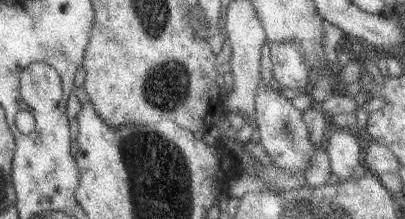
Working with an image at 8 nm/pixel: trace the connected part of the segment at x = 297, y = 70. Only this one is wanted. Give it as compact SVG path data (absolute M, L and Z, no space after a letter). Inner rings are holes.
M267 43L273 69L273 87L277 89L309 89L309 71L303 53L295 43Z

